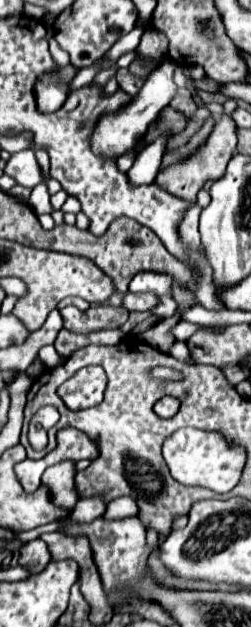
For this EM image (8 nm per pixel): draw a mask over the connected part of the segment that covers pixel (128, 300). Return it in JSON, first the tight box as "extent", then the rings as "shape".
{"extent":[124,293,158,311],"shape":[[[126,293],[124,295],[124,307],[128,311],[150,311],[154,305],[158,305],[156,293]]]}

